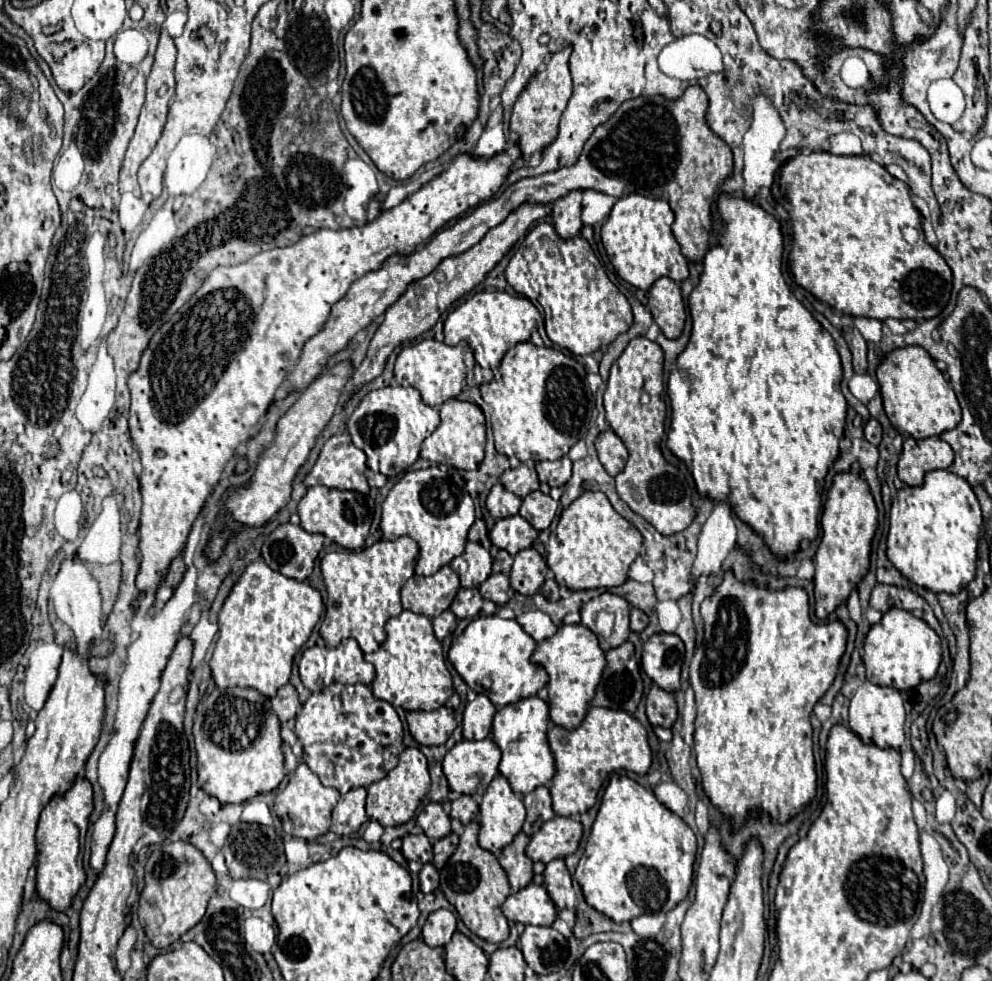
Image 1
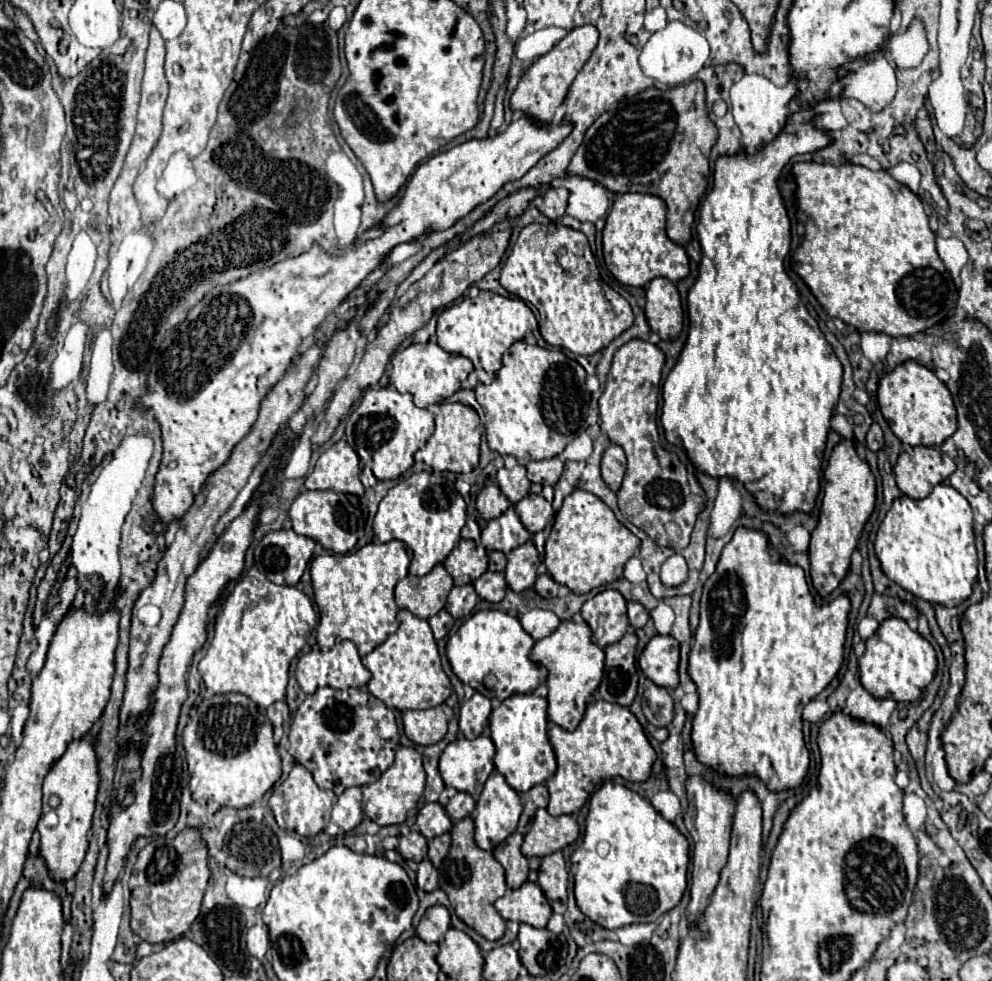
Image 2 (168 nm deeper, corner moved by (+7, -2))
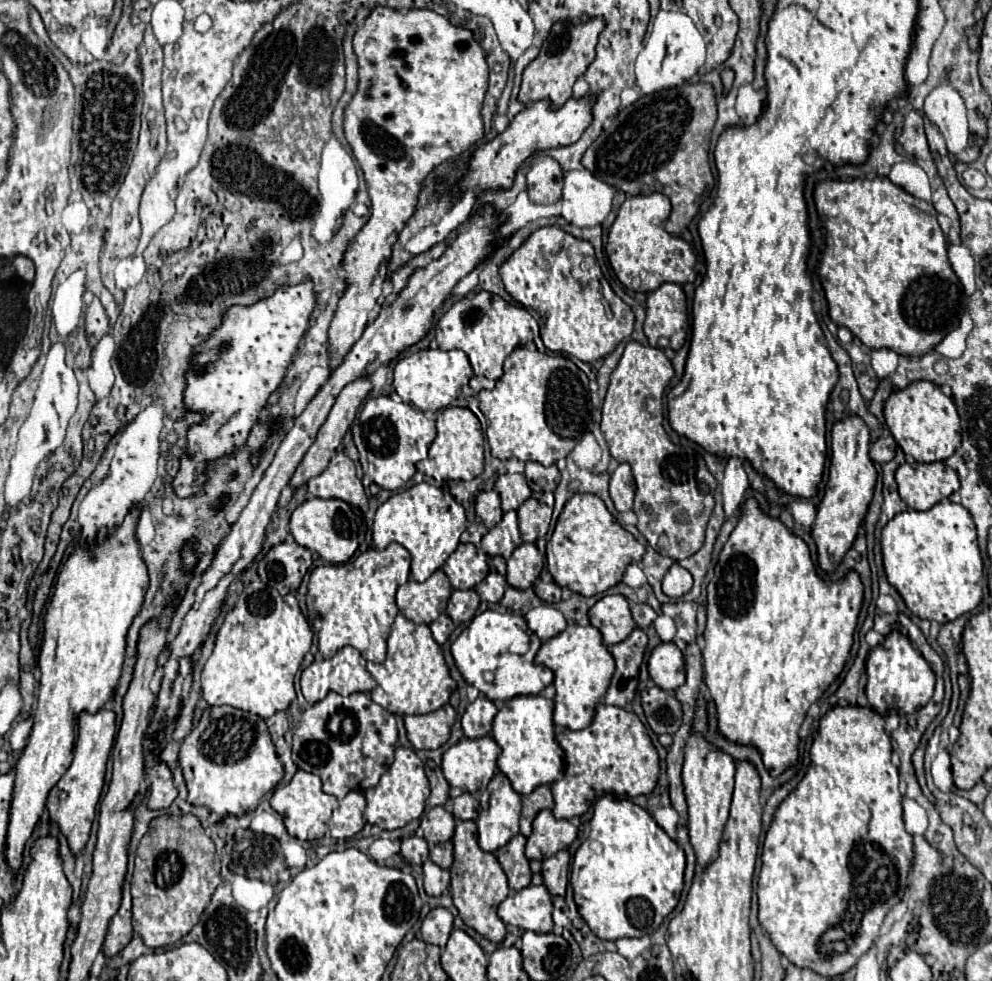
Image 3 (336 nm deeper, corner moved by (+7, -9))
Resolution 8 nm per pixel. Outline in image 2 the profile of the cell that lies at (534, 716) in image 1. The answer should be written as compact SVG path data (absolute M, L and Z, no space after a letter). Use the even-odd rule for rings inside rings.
M534 693L514 695L502 701L490 715L490 737L496 745L494 765L504 775L506 783L516 791L528 791L538 783L546 783L556 771L556 757L548 741L546 699Z

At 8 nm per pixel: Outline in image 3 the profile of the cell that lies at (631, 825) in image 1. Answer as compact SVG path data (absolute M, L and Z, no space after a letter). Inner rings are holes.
M604 796L594 808L590 836L572 862L570 882L578 914L602 940L640 938L660 928L684 886L684 850L634 802Z

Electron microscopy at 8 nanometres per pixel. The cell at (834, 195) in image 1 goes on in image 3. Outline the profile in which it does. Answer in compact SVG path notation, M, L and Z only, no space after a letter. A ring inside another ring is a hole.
M876 176L874 180L870 178L856 178L850 182L842 182L842 180L824 180L816 186L814 190L814 202L816 202L816 210L820 214L820 218L824 220L826 226L826 250L818 268L820 274L820 282L824 286L826 292L826 300L828 300L828 308L830 308L830 318L838 324L838 326L846 326L854 336L860 338L860 342L872 350L880 350L880 348L888 348L894 350L900 356L924 356L928 352L934 350L936 344L942 342L942 338L960 324L960 316L964 312L964 288L962 282L958 280L958 276L954 274L950 260L948 260L948 240L944 236L944 232L940 230L940 224L936 220L938 212L934 210L932 204L908 194L906 190L898 188L896 184L892 184L888 178L884 176Z

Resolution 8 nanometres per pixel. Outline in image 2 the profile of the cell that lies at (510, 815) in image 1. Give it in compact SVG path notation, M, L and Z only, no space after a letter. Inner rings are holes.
M494 771L476 803L474 823L476 823L476 843L484 851L492 851L506 837L516 831L522 813L522 803L518 793L506 783L506 779Z

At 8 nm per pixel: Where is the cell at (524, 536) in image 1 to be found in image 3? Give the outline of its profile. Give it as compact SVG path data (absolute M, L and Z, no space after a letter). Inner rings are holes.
M504 512L504 518L500 524L496 524L480 542L482 550L488 556L504 556L508 558L514 548L518 548L522 544L522 536L518 530L518 518L516 512Z

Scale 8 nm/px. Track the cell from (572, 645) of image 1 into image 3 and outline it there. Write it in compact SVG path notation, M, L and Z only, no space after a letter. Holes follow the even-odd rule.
M570 624L564 632L542 644L538 650L538 664L544 664L554 672L554 724L570 730L582 730L590 726L596 704L604 698L614 674L614 658L602 644L600 630L592 624Z

